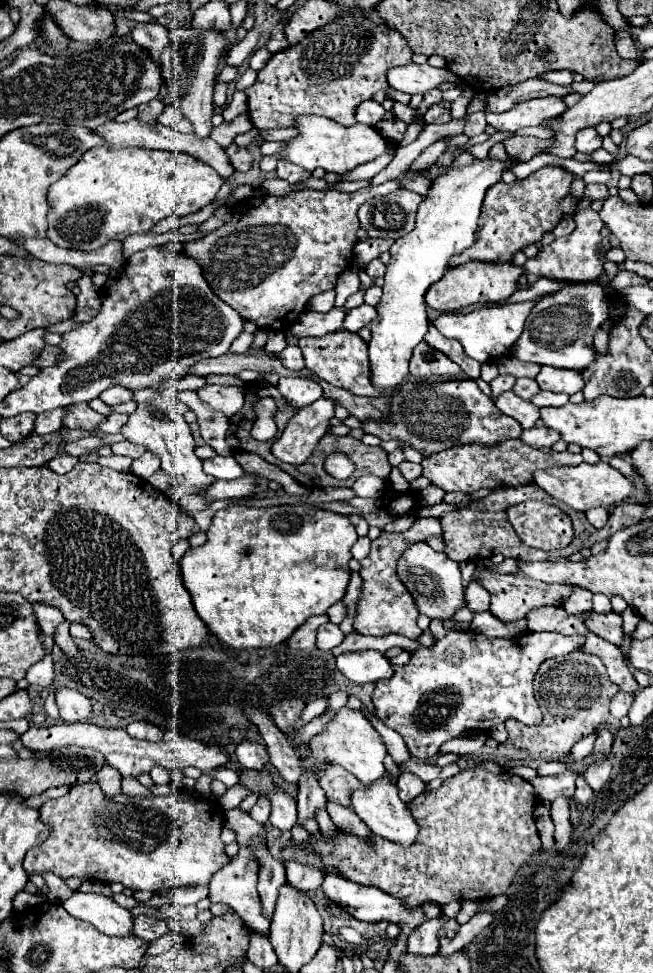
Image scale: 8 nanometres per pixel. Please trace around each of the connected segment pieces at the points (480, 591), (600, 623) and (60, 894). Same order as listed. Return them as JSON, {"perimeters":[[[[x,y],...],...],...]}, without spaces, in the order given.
{"perimeters":[[[[477,580],[469,582],[469,586],[465,588],[465,596],[467,596],[467,608],[471,612],[485,612],[491,604],[491,594]]],[[[615,612],[609,614],[591,614],[587,618],[587,626],[591,626],[591,632],[595,632],[597,636],[601,636],[603,640],[621,646],[625,634],[623,634],[623,618]]],[[[49,872],[43,874],[43,878],[45,878],[47,886],[49,886],[49,892],[47,892],[47,900],[49,902],[63,902],[73,894],[73,890],[65,884],[63,878],[59,878],[55,874],[49,874]]]]}

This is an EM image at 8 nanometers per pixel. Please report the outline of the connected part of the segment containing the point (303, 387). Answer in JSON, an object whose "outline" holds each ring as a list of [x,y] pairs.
{"outline":[[[307,376],[281,378],[277,386],[279,386],[281,394],[287,398],[287,402],[295,404],[297,408],[303,408],[303,406],[319,400],[319,396],[323,396],[323,388],[319,386],[319,382],[311,380]]]}

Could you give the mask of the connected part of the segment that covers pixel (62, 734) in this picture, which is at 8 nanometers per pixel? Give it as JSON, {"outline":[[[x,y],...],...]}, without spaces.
{"outline":[[[87,722],[77,724],[53,724],[53,726],[31,726],[25,734],[21,734],[21,742],[25,748],[35,752],[51,752],[63,746],[79,746],[79,748],[93,748],[101,752],[109,766],[117,768],[121,776],[125,778],[139,778],[139,774],[149,774],[155,766],[169,766],[169,768],[185,768],[185,766],[197,766],[199,770],[207,772],[211,768],[225,766],[229,762],[229,756],[219,746],[205,746],[197,740],[189,740],[187,736],[173,734],[171,738],[163,738],[161,742],[145,742],[137,740],[127,734],[123,728],[101,728]]]}

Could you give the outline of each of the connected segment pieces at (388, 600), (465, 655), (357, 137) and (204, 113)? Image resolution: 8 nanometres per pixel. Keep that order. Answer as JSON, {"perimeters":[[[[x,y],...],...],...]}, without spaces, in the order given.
{"perimeters":[[[[417,518],[407,532],[399,532],[399,534],[381,532],[381,536],[375,542],[371,542],[371,552],[367,558],[361,560],[361,570],[359,570],[365,584],[363,584],[361,600],[357,604],[355,632],[367,636],[385,636],[385,634],[401,634],[407,638],[421,636],[421,628],[417,626],[419,612],[411,600],[411,594],[407,592],[407,588],[403,588],[397,576],[397,560],[411,544],[425,542],[427,538],[443,538],[443,528],[439,518]]],[[[431,622],[435,644],[421,646],[407,666],[395,666],[393,678],[381,680],[373,692],[373,716],[399,732],[417,760],[431,760],[443,742],[469,730],[493,730],[507,718],[539,724],[541,712],[533,698],[533,676],[547,658],[565,656],[583,642],[557,632],[535,632],[521,638],[487,638],[473,630],[443,632],[441,622]]],[[[301,116],[301,120],[297,122],[297,130],[301,134],[295,140],[289,140],[283,152],[261,158],[259,166],[263,172],[273,172],[277,166],[277,160],[285,158],[297,166],[303,166],[309,172],[313,172],[315,168],[323,168],[325,172],[345,174],[359,164],[371,162],[383,154],[395,154],[397,150],[395,144],[387,142],[373,126],[367,126],[367,124],[353,124],[351,128],[343,128],[341,124],[335,124],[333,120],[327,120],[323,116]]],[[[175,28],[171,30],[171,44],[163,54],[163,82],[169,88],[169,96],[179,104],[179,110],[185,118],[191,120],[195,136],[199,140],[209,138],[211,134],[211,116],[213,116],[213,88],[215,72],[221,62],[221,50],[225,48],[225,34],[219,32],[199,32],[195,28]]]]}

